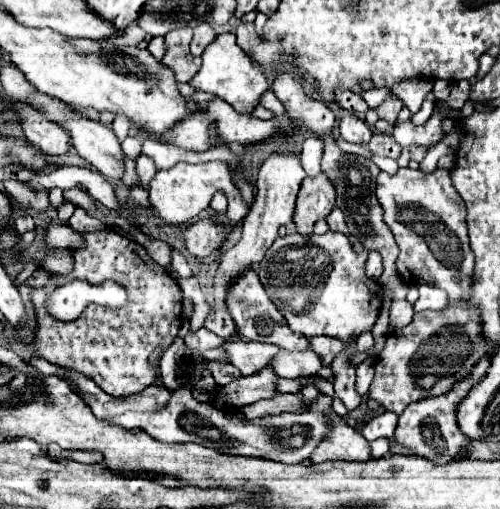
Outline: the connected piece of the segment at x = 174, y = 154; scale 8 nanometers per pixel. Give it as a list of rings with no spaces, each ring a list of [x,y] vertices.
[[[146,139],[142,145],[142,155],[148,155],[150,159],[154,159],[158,169],[170,169],[174,167],[180,157],[178,157],[178,147],[168,145],[168,143],[156,143],[152,139]]]

